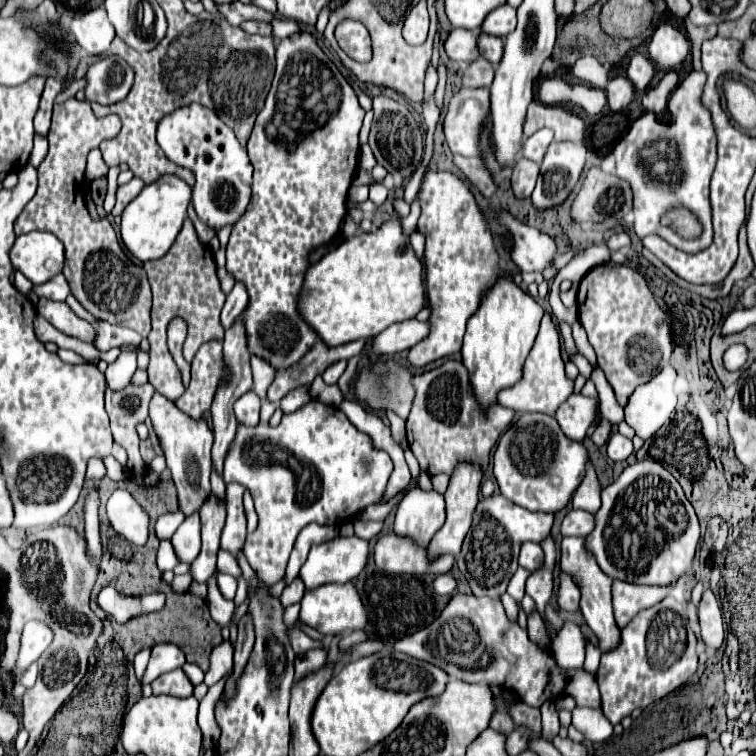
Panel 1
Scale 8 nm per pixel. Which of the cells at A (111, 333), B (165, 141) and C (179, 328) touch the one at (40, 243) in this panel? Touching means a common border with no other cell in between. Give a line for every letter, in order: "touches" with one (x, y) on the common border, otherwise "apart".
A: apart
B: apart
C: apart

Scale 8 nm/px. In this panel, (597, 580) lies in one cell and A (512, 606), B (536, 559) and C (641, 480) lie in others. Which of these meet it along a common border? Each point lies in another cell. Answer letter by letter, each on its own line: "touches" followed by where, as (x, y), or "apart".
A: apart
B: apart
C: touches (596, 561)

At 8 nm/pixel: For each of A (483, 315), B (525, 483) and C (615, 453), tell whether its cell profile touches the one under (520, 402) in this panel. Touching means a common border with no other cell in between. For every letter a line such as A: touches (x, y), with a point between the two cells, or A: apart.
A: touches (523, 362)
B: touches (538, 412)
C: apart

